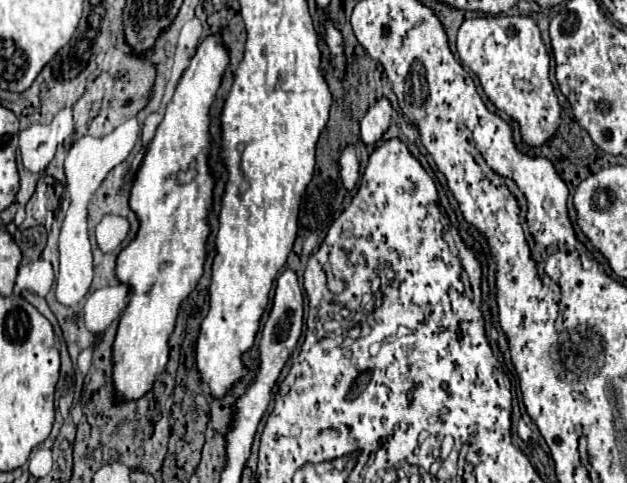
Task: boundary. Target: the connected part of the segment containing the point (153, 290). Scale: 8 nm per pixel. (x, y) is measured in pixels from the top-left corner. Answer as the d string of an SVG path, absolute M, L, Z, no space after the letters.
M219 34L199 44L133 180L129 206L137 214L139 230L119 252L115 268L117 282L127 284L131 292L113 342L115 404L139 400L153 388L169 360L167 340L173 332L177 310L203 274L205 242L211 232L207 214L215 182L207 166L211 142L209 108L227 64L229 56Z

